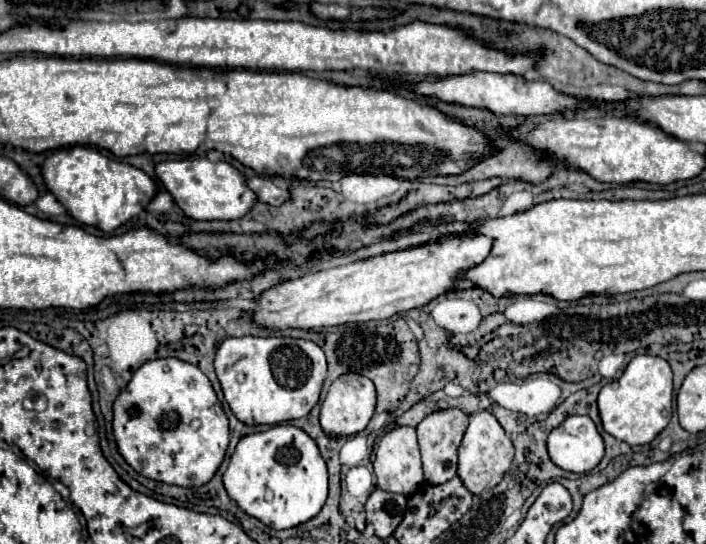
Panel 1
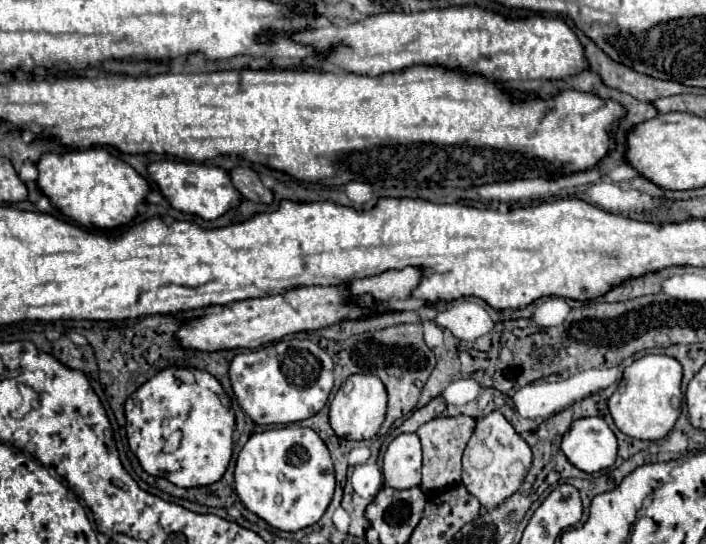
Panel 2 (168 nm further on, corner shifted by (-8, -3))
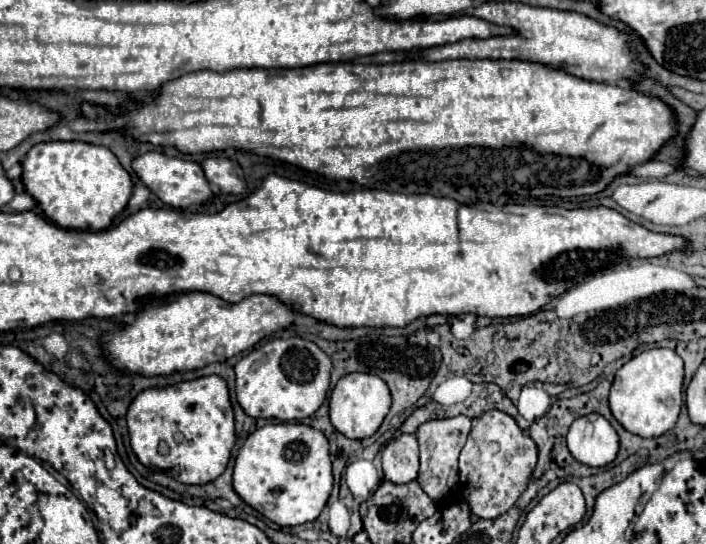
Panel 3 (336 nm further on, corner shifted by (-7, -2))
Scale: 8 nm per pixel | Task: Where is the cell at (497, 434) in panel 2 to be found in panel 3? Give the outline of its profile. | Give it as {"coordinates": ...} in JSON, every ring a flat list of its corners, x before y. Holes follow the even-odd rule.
{"coordinates":[[489,410,473,420,471,434,459,456,459,486,471,512,479,518,497,518,505,514,527,488,537,464,535,442,517,426,517,422,499,410]]}

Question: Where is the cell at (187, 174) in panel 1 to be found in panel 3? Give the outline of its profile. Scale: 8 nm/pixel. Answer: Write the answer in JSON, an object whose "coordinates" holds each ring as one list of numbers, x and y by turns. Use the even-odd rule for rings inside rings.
{"coordinates":[[147,152,133,160,133,170,159,200,163,200,165,204,169,204,173,208,187,210,189,206,201,206,201,204,207,204,213,200,211,184,207,182,203,168,197,162,165,156,161,152]]}

